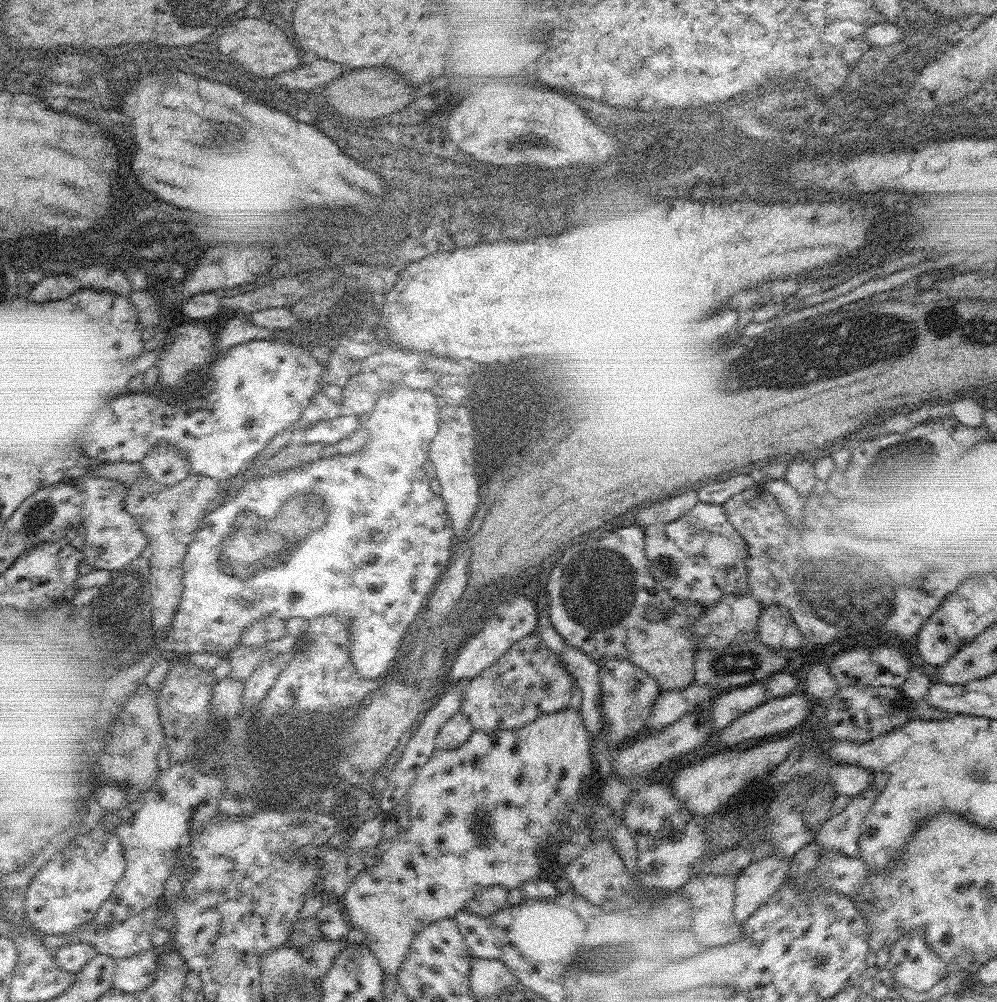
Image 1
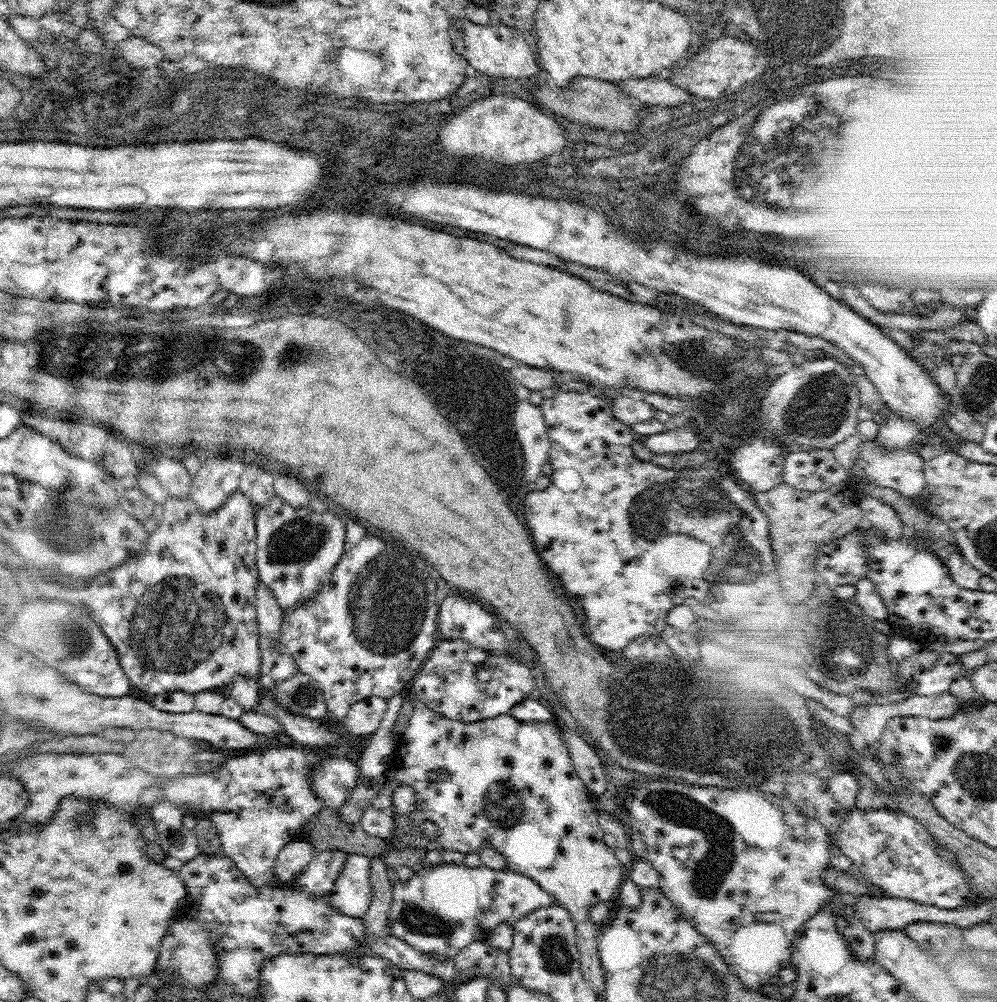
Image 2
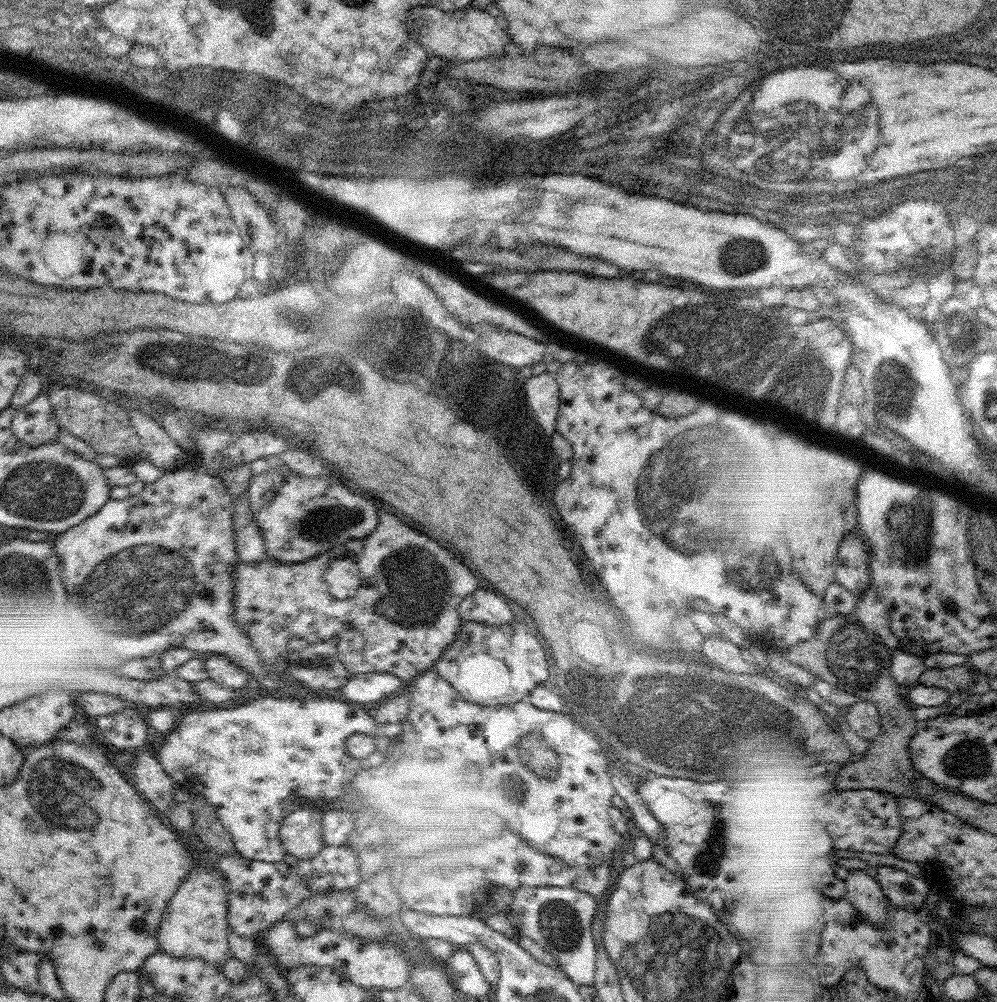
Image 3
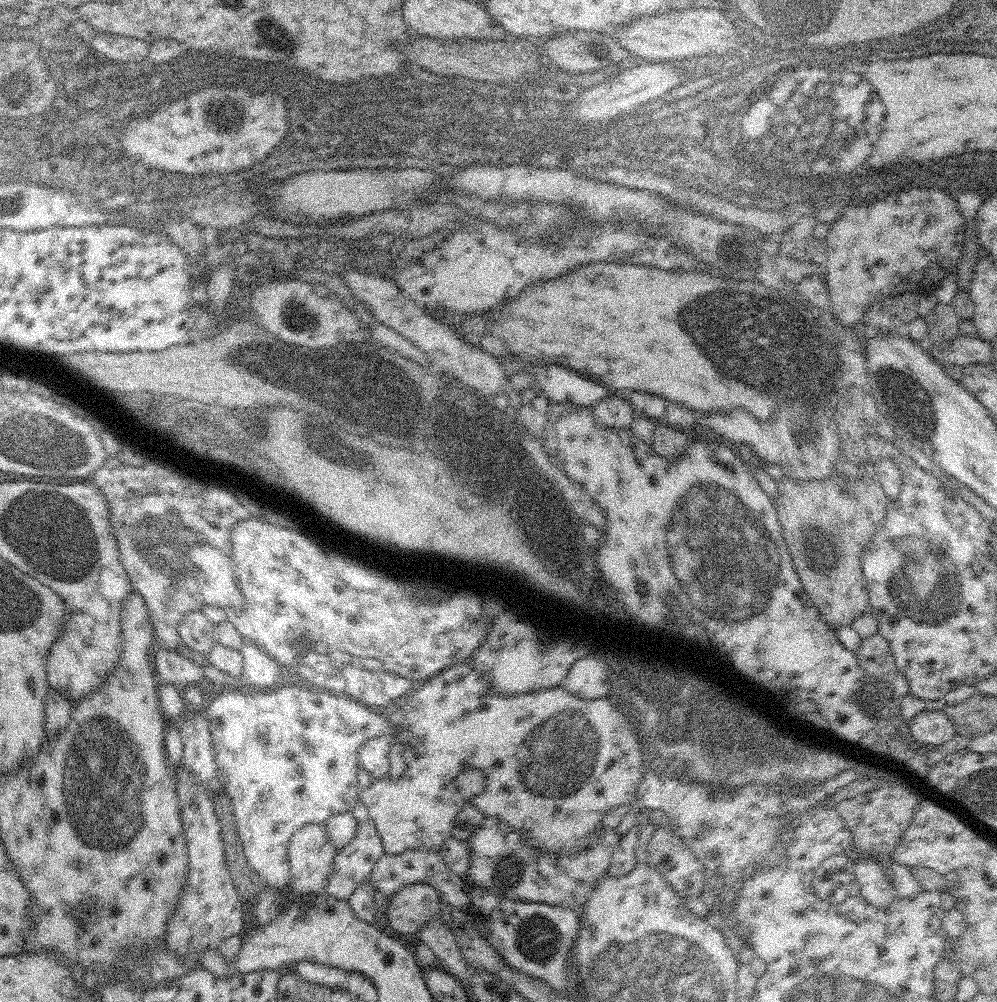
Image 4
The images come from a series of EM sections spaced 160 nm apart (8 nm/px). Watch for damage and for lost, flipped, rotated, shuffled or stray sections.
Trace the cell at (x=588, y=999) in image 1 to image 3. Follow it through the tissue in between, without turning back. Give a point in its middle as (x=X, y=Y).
(x=452, y=879)

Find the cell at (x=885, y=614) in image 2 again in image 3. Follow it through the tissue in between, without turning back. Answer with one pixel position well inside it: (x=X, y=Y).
(x=871, y=613)

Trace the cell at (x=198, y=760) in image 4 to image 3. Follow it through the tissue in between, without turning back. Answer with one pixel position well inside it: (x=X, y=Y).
(x=152, y=782)

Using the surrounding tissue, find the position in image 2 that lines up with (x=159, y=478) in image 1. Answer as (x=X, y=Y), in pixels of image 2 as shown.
(x=821, y=497)

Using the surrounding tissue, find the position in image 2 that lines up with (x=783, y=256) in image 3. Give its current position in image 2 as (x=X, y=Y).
(x=794, y=293)

